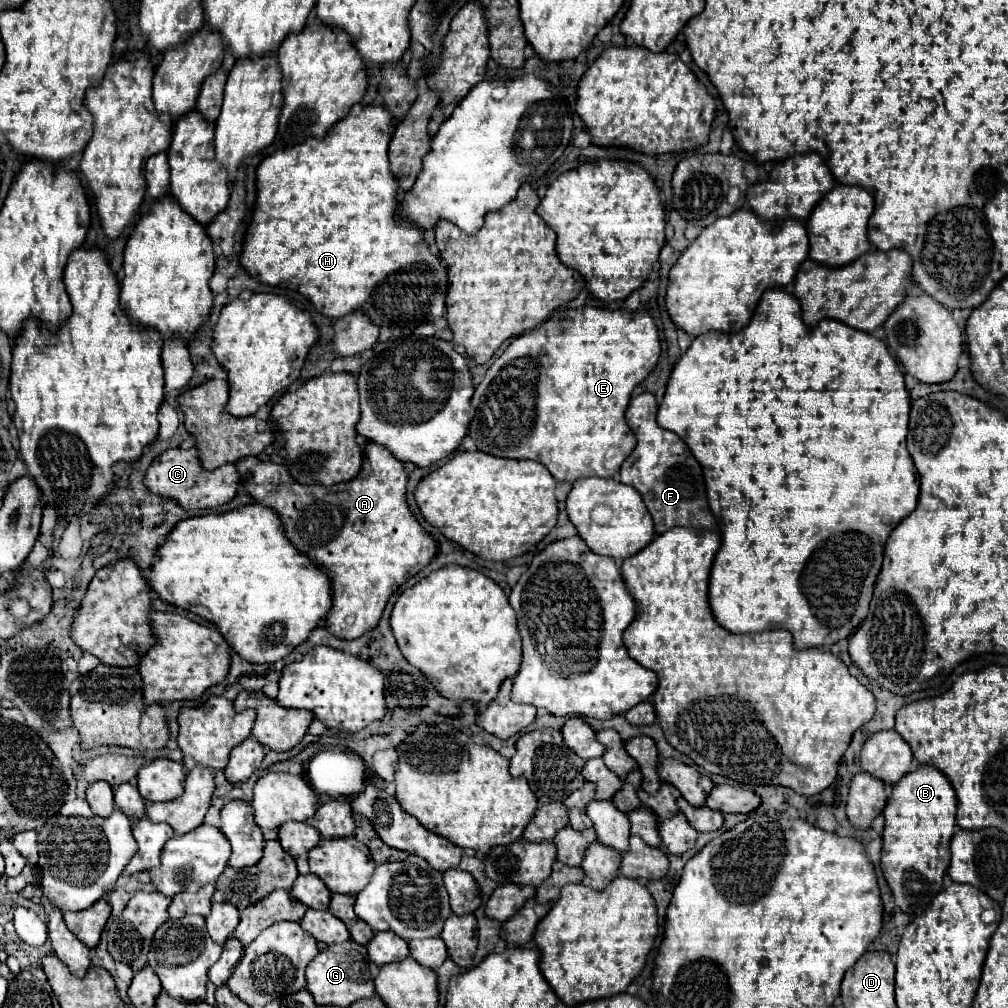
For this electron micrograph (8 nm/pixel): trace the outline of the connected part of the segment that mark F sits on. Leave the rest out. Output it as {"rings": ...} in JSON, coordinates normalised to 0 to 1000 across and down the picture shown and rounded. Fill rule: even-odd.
{"rings":[[[636,390],[626,396],[620,416],[632,434],[632,443],[624,451],[624,455],[620,455],[614,467],[614,477],[630,483],[636,489],[650,517],[652,531],[668,523],[711,527],[713,523],[701,501],[699,477],[691,455],[684,451],[682,441],[670,430],[656,426],[652,422],[650,412],[652,412],[652,396],[646,390]]]}

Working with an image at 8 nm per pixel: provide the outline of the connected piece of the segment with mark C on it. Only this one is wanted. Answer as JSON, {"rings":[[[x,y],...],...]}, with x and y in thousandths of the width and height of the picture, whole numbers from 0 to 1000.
{"rings":[[[166,445],[158,453],[152,455],[150,463],[144,469],[144,483],[160,493],[168,493],[176,497],[184,507],[199,507],[199,505],[213,505],[227,499],[233,493],[237,471],[233,461],[221,461],[213,467],[203,467],[197,459],[195,445]]]}

